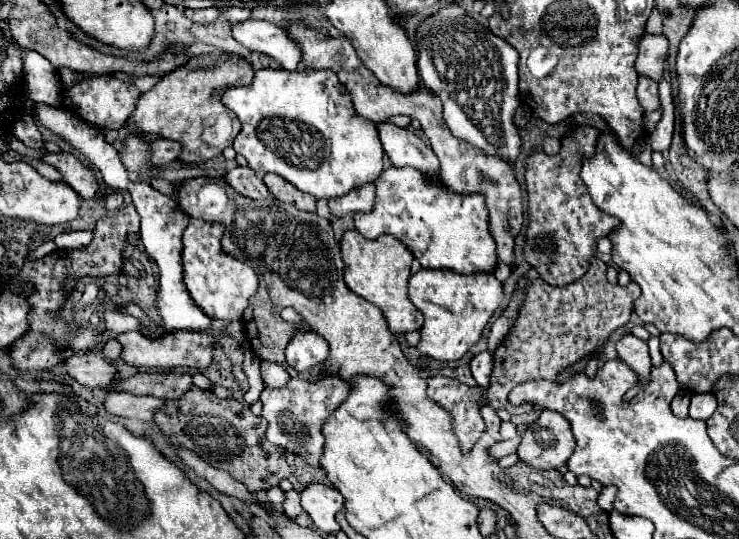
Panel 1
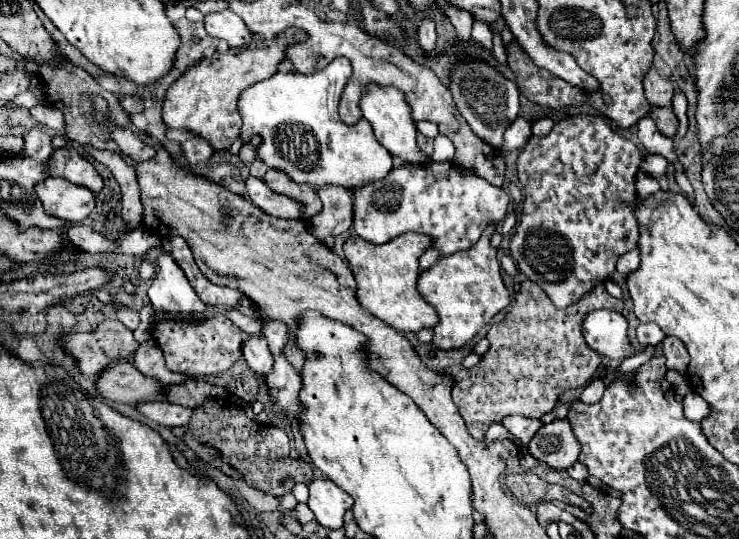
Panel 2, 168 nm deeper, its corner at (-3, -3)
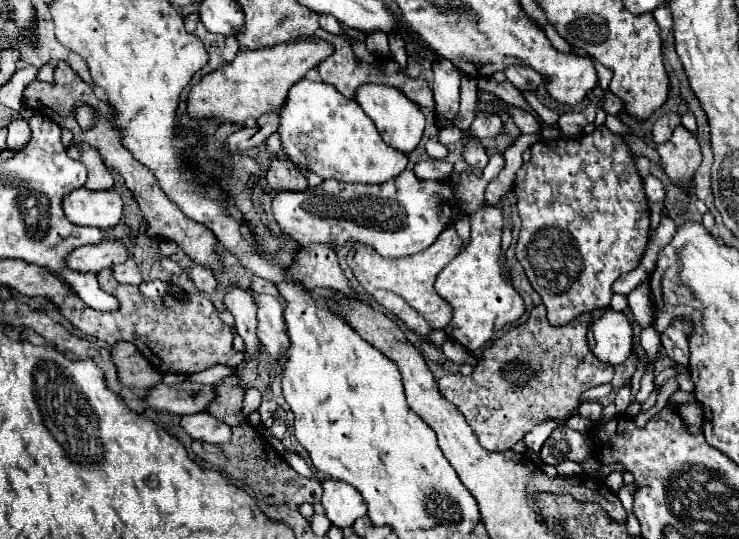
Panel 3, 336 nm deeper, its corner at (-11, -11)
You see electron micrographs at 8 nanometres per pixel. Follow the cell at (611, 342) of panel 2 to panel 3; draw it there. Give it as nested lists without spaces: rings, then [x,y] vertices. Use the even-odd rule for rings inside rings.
[[[611,307],[591,311],[589,347],[605,363],[625,363],[633,349],[633,327],[629,319]]]

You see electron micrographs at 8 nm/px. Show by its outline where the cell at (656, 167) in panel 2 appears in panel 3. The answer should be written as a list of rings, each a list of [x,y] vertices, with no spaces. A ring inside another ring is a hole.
[[[653,175],[645,177],[645,191],[647,191],[647,199],[649,199],[651,205],[657,203],[657,201],[663,201],[663,197],[665,197],[663,183],[657,177],[653,177]]]

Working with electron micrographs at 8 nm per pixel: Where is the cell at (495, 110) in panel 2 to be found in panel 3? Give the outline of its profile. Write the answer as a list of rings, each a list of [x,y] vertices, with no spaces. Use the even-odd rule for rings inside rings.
[[[479,111],[477,119],[473,121],[473,125],[469,127],[471,137],[475,139],[487,139],[487,137],[495,137],[497,133],[501,133],[503,123],[495,113],[487,113],[487,111]]]

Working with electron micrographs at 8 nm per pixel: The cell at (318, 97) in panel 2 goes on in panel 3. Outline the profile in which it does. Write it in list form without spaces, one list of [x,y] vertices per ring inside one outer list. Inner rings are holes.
[[[301,79],[289,89],[287,101],[281,109],[279,135],[285,153],[295,161],[297,167],[315,171],[323,179],[337,179],[345,183],[385,183],[387,179],[397,177],[407,167],[407,155],[403,151],[395,151],[381,139],[375,123],[363,113],[359,103],[355,99],[343,97],[335,87],[323,81]]]

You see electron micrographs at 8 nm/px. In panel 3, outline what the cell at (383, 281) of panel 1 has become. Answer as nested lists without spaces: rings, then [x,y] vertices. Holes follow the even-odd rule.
[[[451,225],[423,253],[411,255],[407,259],[399,259],[399,261],[383,259],[381,255],[377,255],[373,247],[367,247],[363,243],[353,243],[353,247],[347,253],[347,265],[353,271],[355,279],[363,285],[363,289],[369,295],[373,295],[375,301],[385,311],[391,311],[395,317],[399,317],[409,329],[417,331],[419,335],[429,335],[435,329],[445,329],[451,321],[451,315],[453,315],[451,305],[443,297],[439,297],[433,285],[435,285],[437,273],[459,255],[461,247],[463,247],[463,239],[457,235],[455,227]]]

